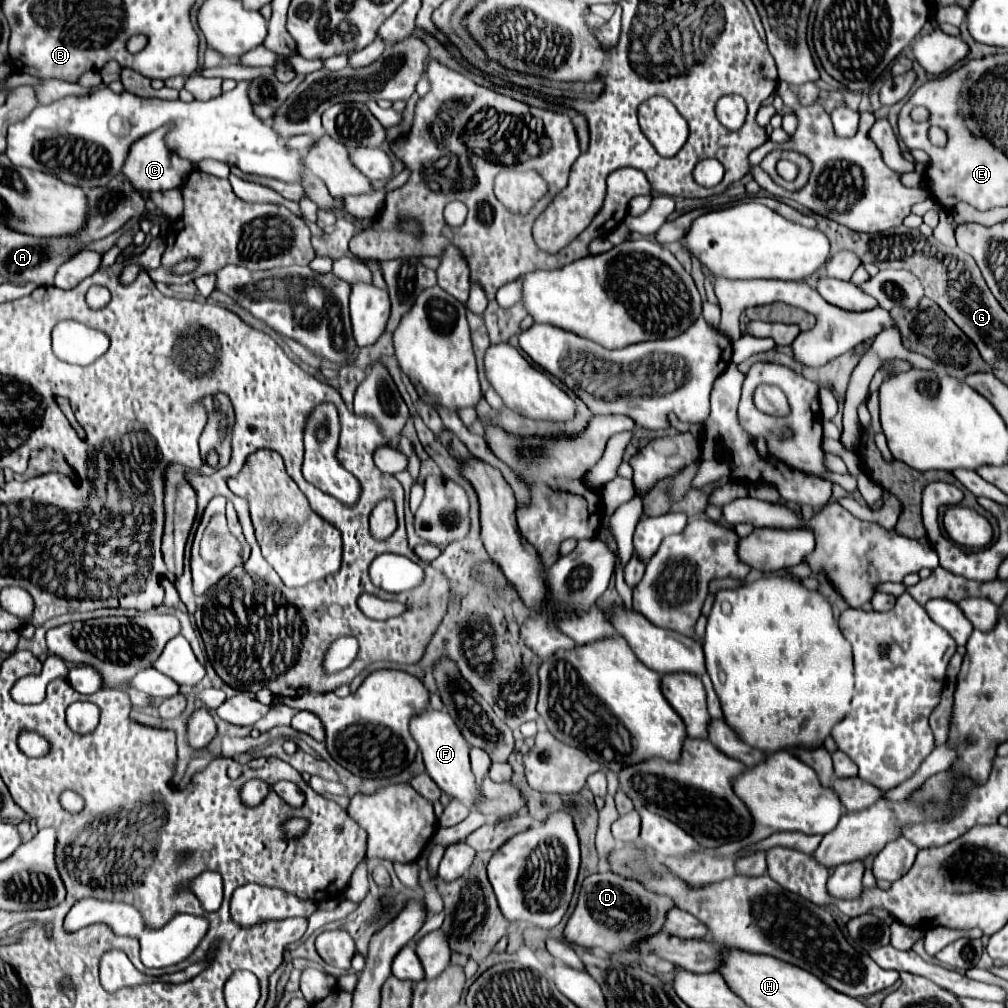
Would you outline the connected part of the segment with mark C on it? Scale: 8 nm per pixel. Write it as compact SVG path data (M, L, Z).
M166 127L156 129L154 133L138 139L132 149L130 155L122 167L122 173L126 175L126 179L130 179L130 183L134 183L134 187L138 187L138 191L142 191L142 195L152 193L152 191L168 191L168 189L176 189L180 187L188 175L192 173L192 163L186 159L178 159L176 155L172 155L166 145L164 145L164 133Z

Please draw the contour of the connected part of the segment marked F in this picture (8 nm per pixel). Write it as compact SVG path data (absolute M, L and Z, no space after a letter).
M426 707L420 715L414 715L414 719L410 721L410 733L422 751L426 773L432 777L432 781L444 793L456 797L460 803L466 801L466 805L474 811L476 809L474 799L478 799L478 787L474 783L470 759L468 759L470 745L458 731L454 719L450 719L450 715L446 715L446 711L436 711L432 707Z

